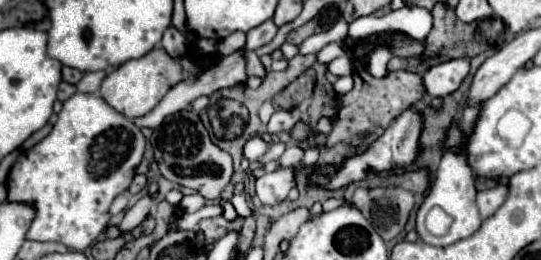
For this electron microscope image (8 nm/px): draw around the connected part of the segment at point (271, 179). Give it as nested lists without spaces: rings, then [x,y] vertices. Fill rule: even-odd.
[[[278,169],[256,179],[256,195],[264,205],[280,203],[288,195],[290,187],[294,187],[292,169]]]

